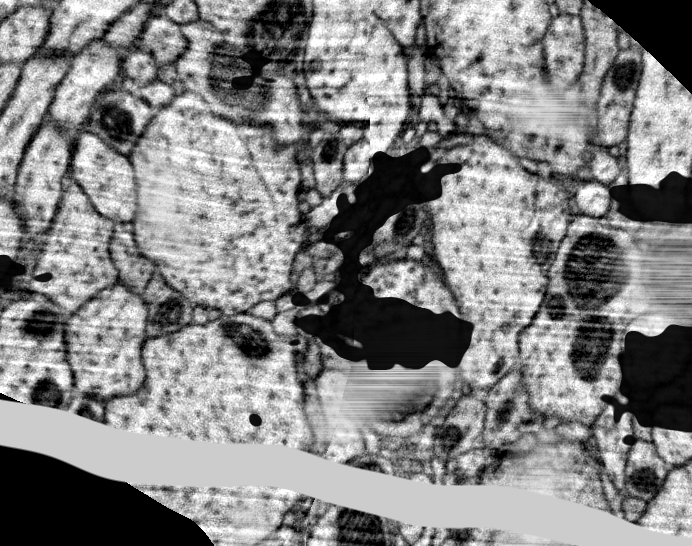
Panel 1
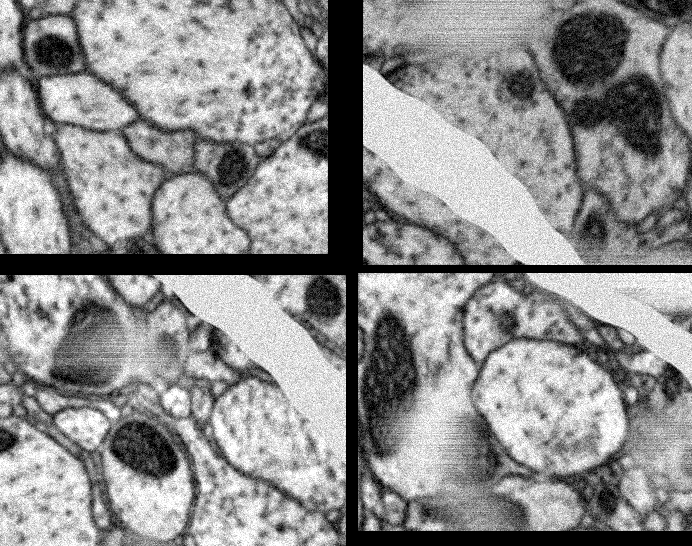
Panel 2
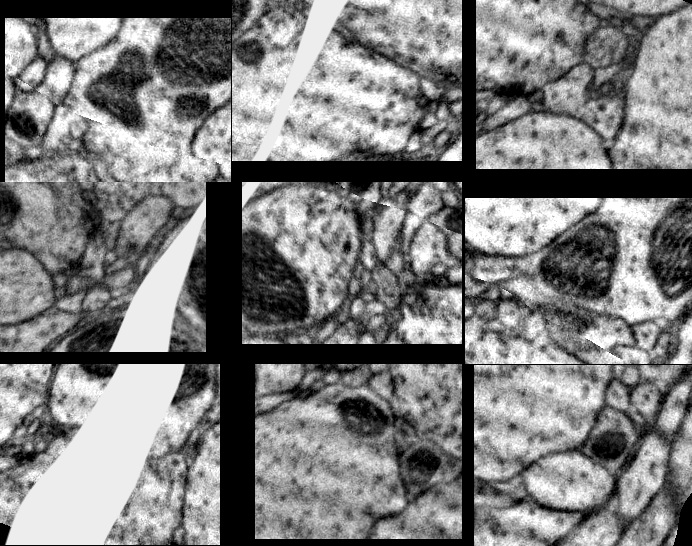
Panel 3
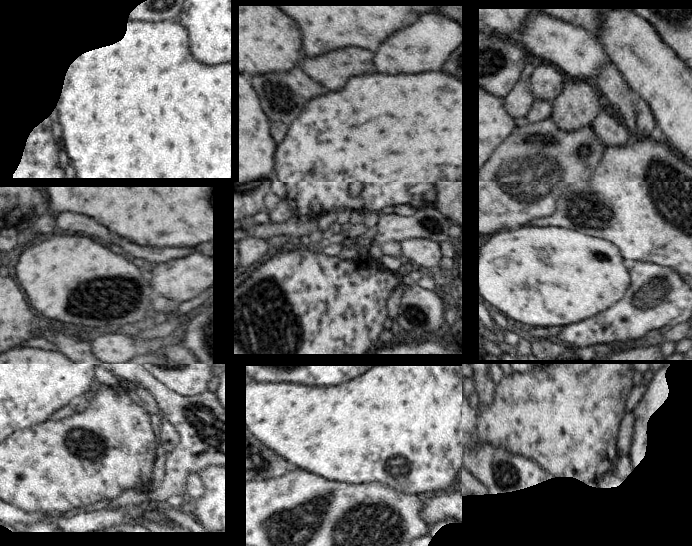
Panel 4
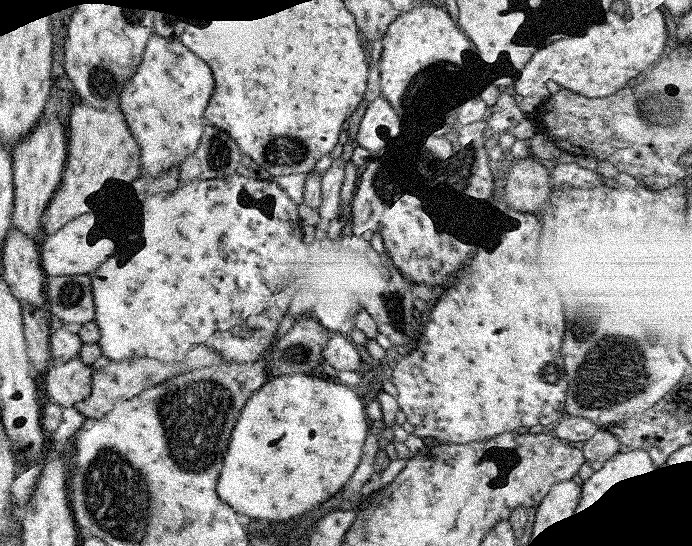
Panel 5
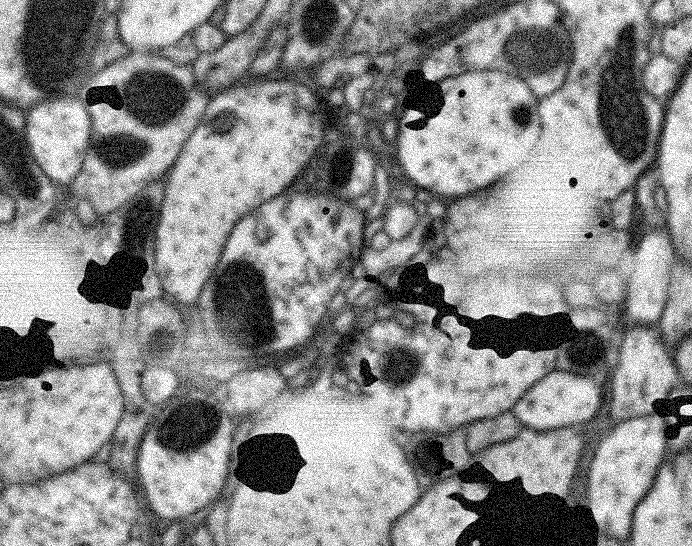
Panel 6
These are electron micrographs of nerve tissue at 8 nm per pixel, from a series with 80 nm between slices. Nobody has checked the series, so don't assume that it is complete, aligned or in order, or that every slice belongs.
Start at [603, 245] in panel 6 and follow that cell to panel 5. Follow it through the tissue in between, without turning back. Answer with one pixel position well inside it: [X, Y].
[68, 383]

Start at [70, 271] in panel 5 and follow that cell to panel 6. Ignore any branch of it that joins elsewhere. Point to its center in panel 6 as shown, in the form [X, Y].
[559, 400]

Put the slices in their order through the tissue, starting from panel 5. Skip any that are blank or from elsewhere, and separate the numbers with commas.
5, 3, 1, 2, 4, 6

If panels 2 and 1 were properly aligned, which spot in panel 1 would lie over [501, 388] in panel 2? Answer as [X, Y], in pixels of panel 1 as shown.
[338, 6]

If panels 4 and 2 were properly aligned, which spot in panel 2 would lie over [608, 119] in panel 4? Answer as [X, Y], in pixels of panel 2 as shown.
[391, 514]

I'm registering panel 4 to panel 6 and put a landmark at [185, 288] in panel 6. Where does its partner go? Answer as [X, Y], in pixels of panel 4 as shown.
[253, 390]

